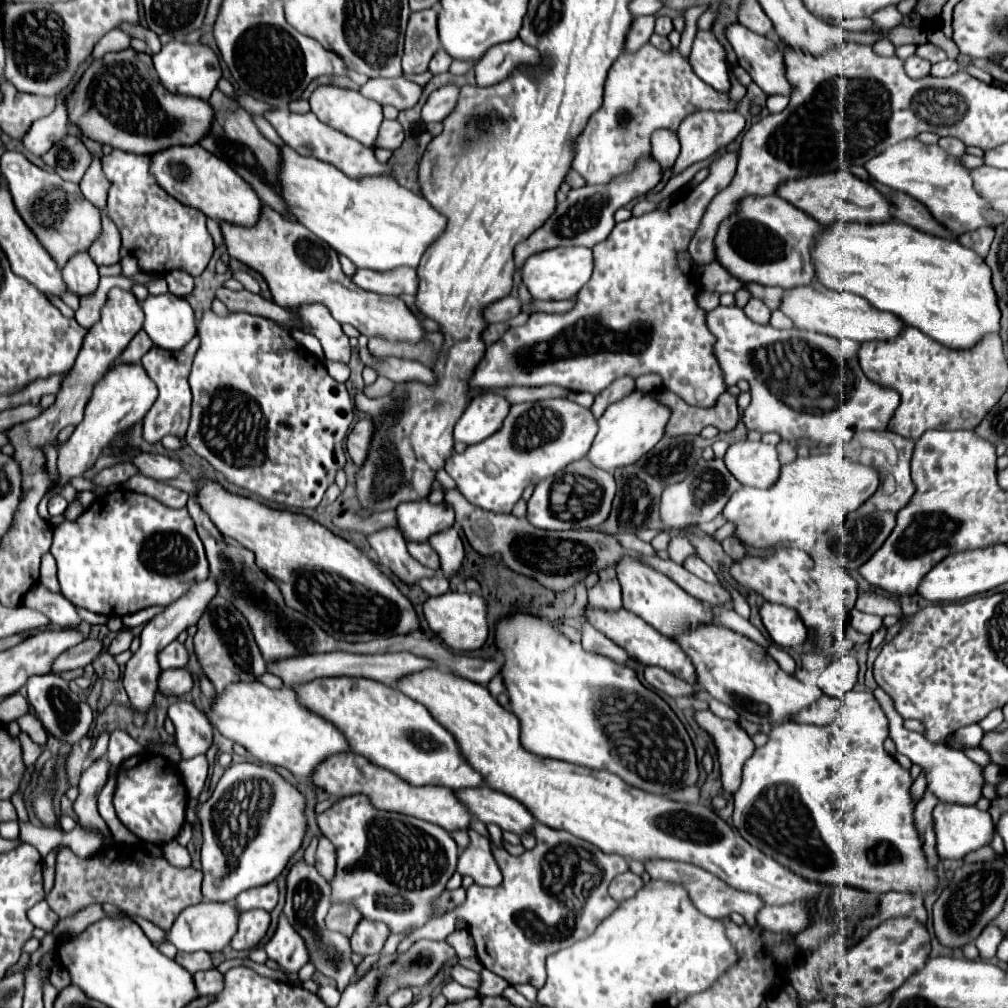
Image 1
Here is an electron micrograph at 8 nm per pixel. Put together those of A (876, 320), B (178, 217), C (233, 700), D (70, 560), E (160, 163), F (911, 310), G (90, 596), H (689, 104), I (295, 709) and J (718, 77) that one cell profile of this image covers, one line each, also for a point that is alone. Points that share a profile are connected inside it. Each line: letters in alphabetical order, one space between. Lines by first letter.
A
B
C I
D G
E
F
H
J

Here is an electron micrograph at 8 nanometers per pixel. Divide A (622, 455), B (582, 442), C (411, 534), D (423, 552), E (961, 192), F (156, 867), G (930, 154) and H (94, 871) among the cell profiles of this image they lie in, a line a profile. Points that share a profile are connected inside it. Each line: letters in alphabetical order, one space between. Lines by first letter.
A
B
C
D
E G
F H

